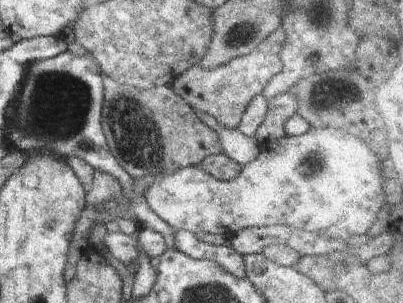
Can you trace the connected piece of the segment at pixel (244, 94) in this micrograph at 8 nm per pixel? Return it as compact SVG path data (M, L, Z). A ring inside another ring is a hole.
M255 50L212 70L197 65L191 66L174 79L173 85L175 93L190 107L196 107L199 111L211 115L225 128L236 129L249 102L257 94L261 94L271 78L281 73L282 69L283 64L278 54Z

